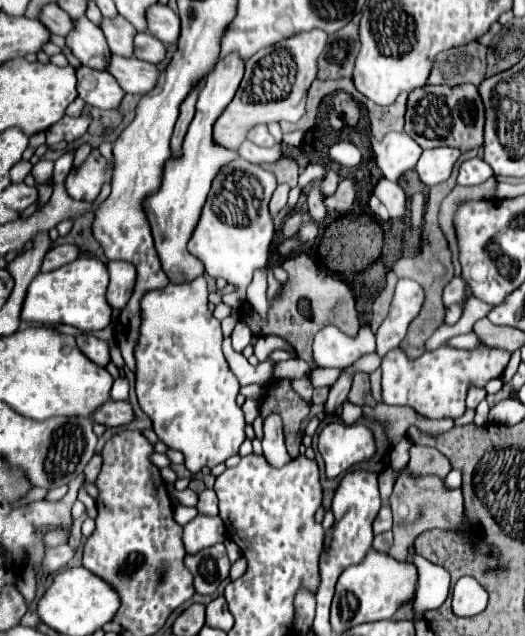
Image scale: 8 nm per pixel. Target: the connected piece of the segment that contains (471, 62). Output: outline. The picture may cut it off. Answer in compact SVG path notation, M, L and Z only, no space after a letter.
M470 42L460 48L440 52L432 62L428 82L446 86L474 82L478 86L480 80L484 80L484 74L486 74L486 46Z

